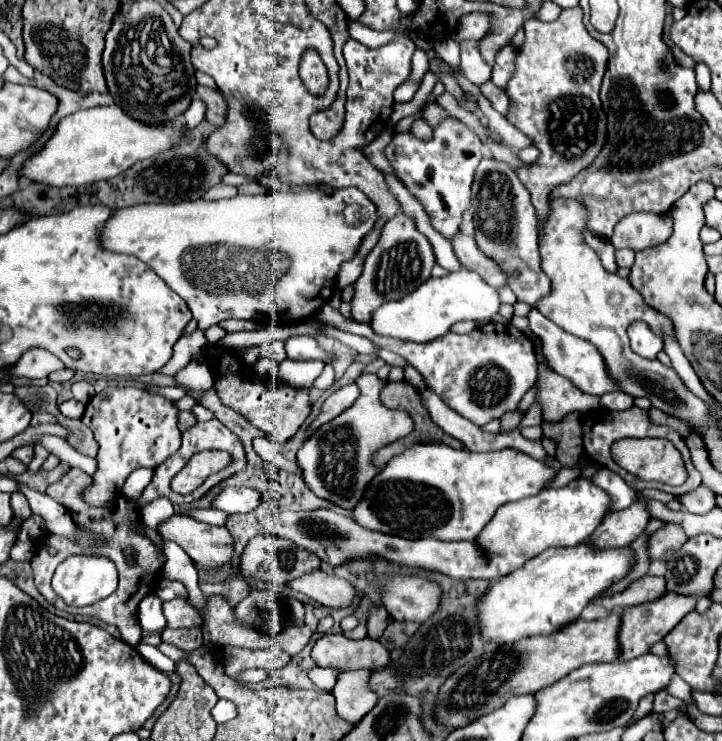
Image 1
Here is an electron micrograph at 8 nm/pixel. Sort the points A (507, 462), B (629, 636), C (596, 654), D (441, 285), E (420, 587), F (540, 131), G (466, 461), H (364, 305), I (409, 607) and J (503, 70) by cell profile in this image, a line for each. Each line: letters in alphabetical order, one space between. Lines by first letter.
A G
B
C
D
E I
F
H
J

